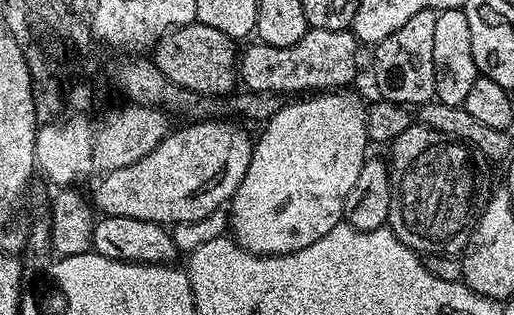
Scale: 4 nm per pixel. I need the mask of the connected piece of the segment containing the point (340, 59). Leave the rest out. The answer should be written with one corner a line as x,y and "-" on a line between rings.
310,28
297,41
297,45
288,47
278,47
268,43
252,42
252,47
242,48
241,54
237,59
237,75
241,80
242,86
249,91
260,91
265,95
277,95
280,97
295,97
298,91
311,90
311,93
318,92
320,89
343,89
355,79
355,74
359,71
359,50
361,44
349,29
345,31
330,31
329,29

